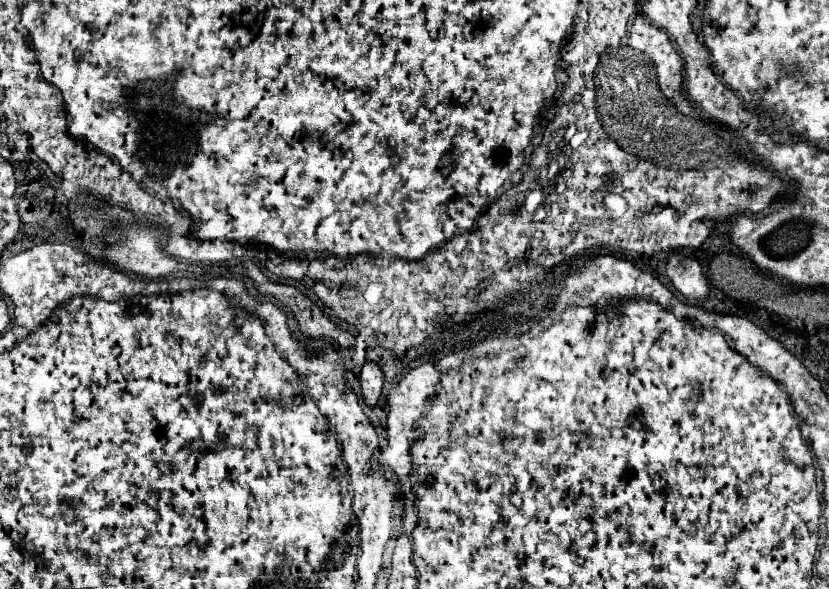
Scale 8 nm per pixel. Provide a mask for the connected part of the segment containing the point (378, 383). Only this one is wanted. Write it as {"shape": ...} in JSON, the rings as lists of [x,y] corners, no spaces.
{"shape":[[[366,362],[360,372],[360,386],[362,386],[362,398],[368,406],[376,406],[382,394],[384,386],[384,374],[374,362]]]}

